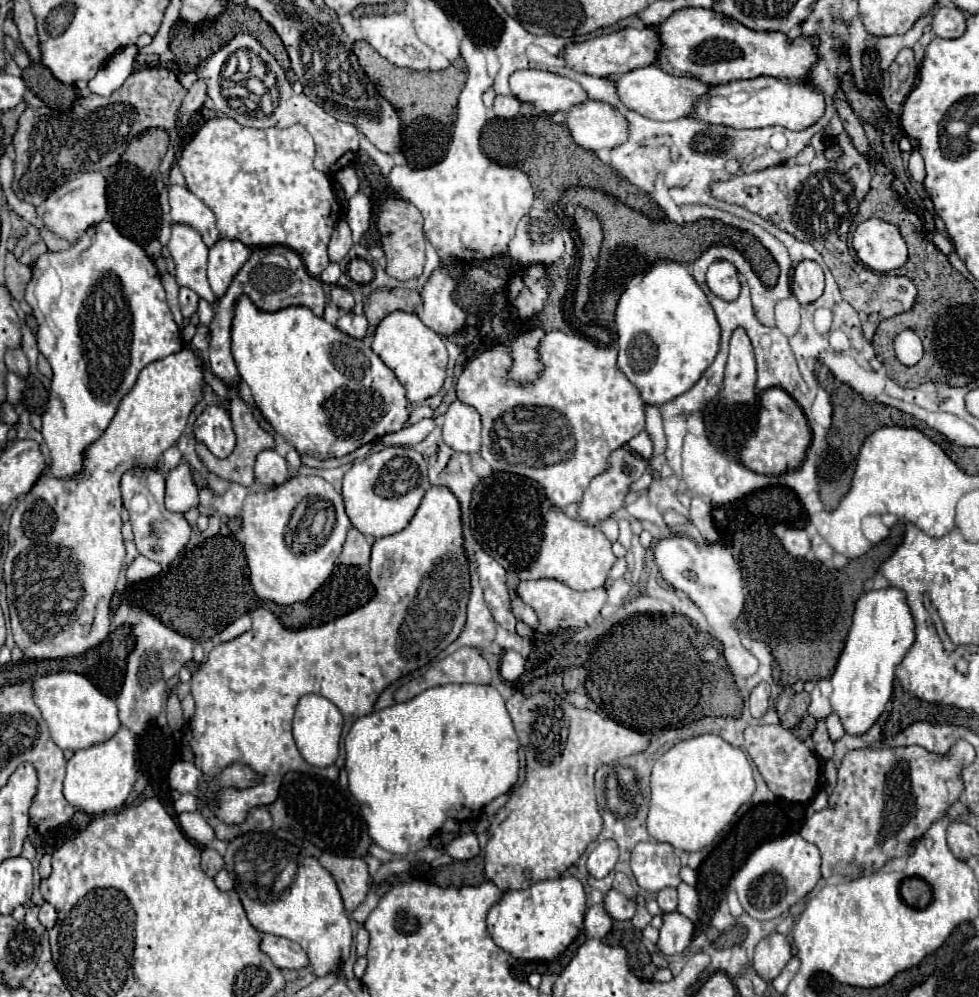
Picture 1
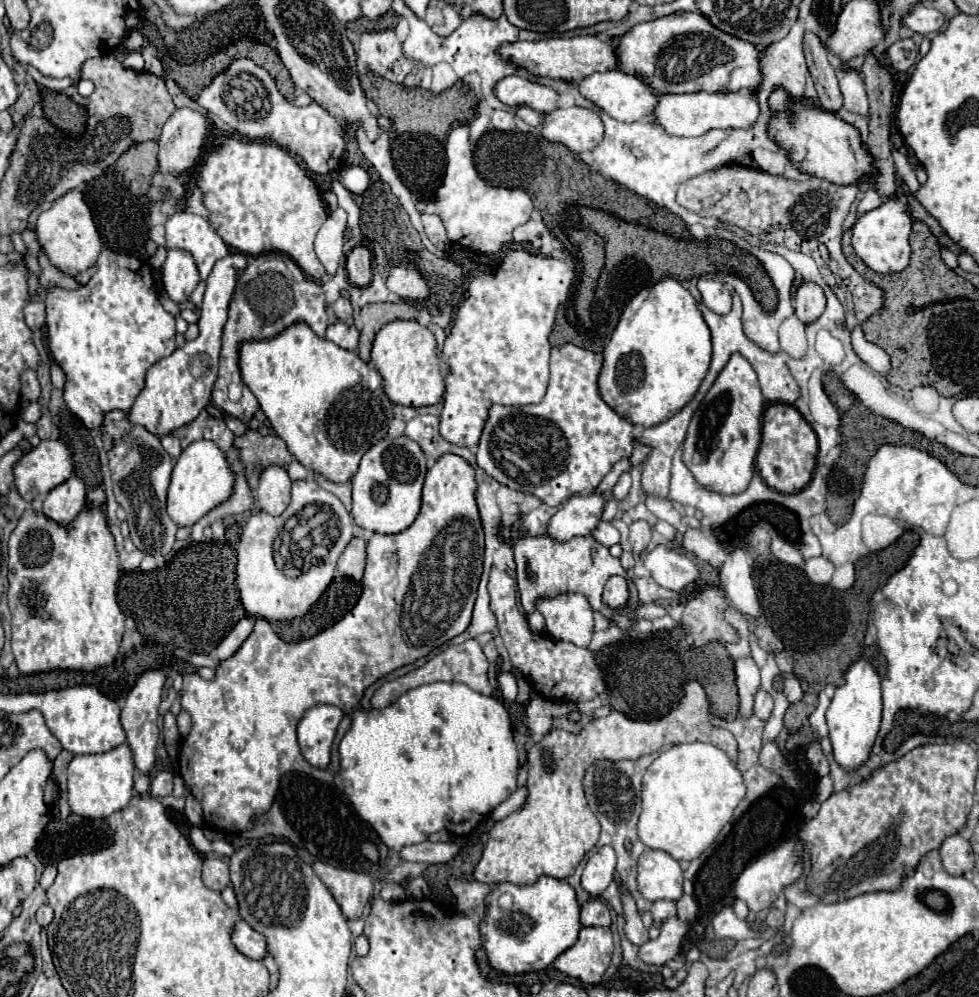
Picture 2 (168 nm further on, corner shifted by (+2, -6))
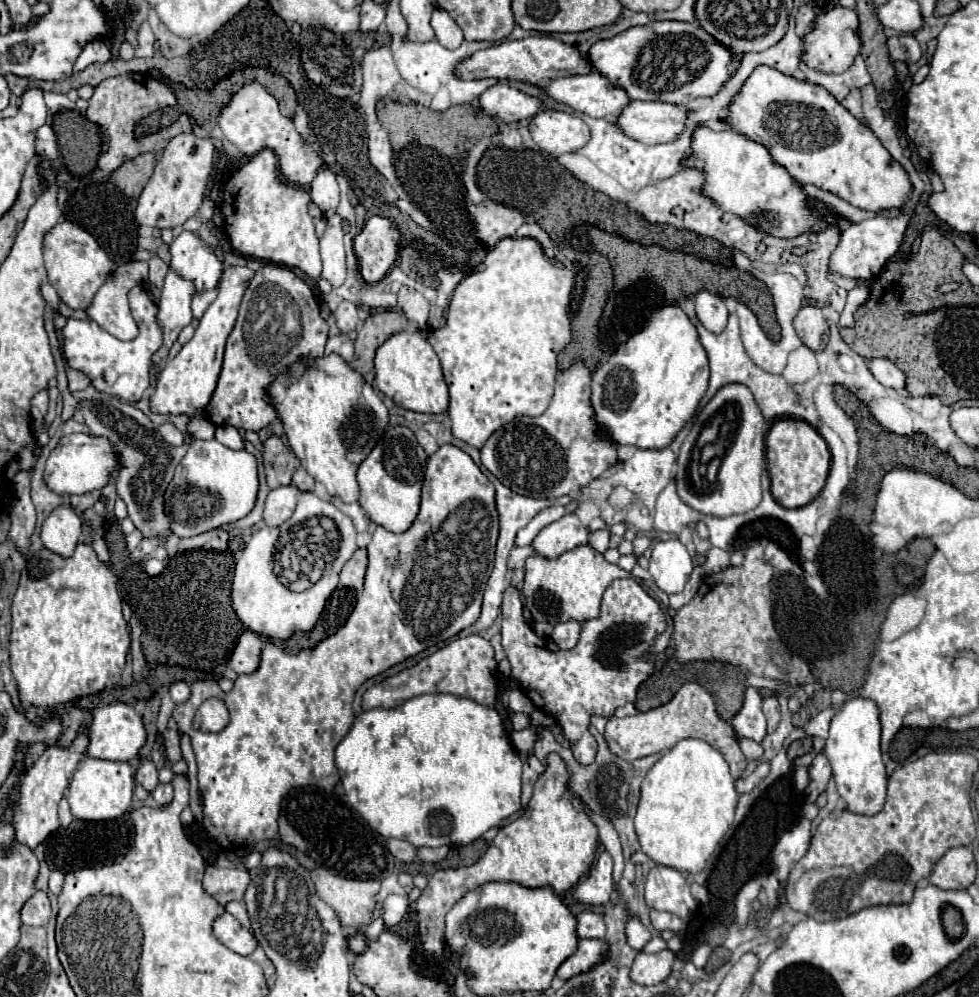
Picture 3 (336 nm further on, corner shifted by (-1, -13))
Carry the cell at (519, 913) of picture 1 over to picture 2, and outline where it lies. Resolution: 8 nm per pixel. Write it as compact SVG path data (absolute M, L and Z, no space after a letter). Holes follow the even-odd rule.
M541 876L531 886L509 882L495 884L485 898L485 916L479 924L483 950L491 968L501 974L541 972L555 958L571 948L581 930L579 902L573 888L565 880Z

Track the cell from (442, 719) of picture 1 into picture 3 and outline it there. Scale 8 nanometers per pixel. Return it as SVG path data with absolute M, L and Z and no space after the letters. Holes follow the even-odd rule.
M426 693L396 709L360 713L336 747L336 767L348 803L384 839L406 839L414 847L468 845L520 809L522 761L494 707L450 693Z

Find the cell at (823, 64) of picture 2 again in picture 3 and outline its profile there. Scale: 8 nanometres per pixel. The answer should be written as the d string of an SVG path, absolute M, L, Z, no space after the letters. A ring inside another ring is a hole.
M802 5L798 9L798 13L796 13L796 33L798 33L800 39L806 39L806 35L810 31L814 31L814 19L816 19L816 15L810 7Z

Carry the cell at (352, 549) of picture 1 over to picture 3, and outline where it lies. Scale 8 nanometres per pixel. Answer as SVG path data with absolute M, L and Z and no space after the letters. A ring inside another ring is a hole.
M358 549L358 551L346 561L344 569L340 571L340 585L342 585L342 587L350 587L350 589L362 589L366 565L368 565L366 549Z

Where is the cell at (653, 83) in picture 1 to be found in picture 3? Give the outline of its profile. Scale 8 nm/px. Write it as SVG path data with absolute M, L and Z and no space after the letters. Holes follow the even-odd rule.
M592 71L590 75L554 79L546 87L546 95L570 105L574 111L604 119L618 119L618 115L622 115L622 107L632 103L622 87L614 87L604 75L598 75L598 71Z

